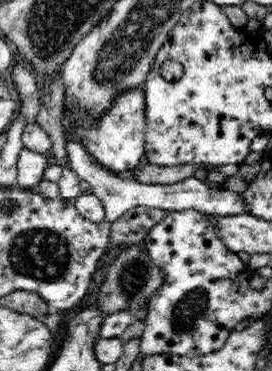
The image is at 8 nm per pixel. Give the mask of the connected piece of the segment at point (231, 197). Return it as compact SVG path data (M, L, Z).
M67 138L65 142L70 167L80 178L90 184L89 191L97 195L104 206L105 219L109 224L116 222L126 208L151 207L160 208L165 212L197 210L208 215L238 216L245 214L247 205L243 194L229 191L227 188L217 189L209 187L205 181L196 177L187 178L175 184L143 184L125 175L120 175L105 168L94 156L91 156L81 142L71 141Z

